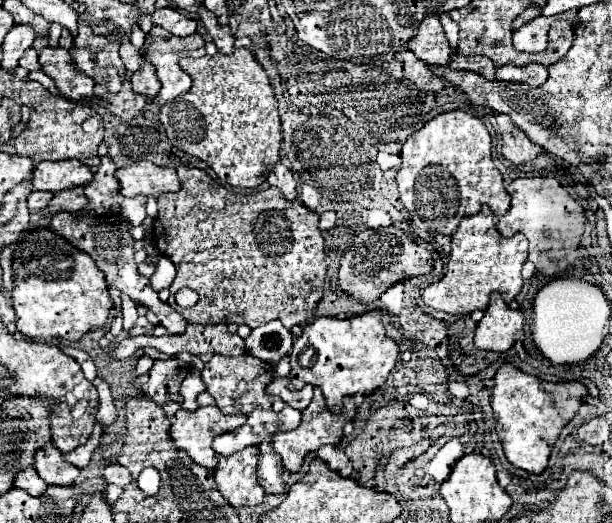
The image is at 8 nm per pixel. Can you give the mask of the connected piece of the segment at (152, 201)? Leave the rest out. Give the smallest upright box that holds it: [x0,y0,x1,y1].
[115,162,180,216]

